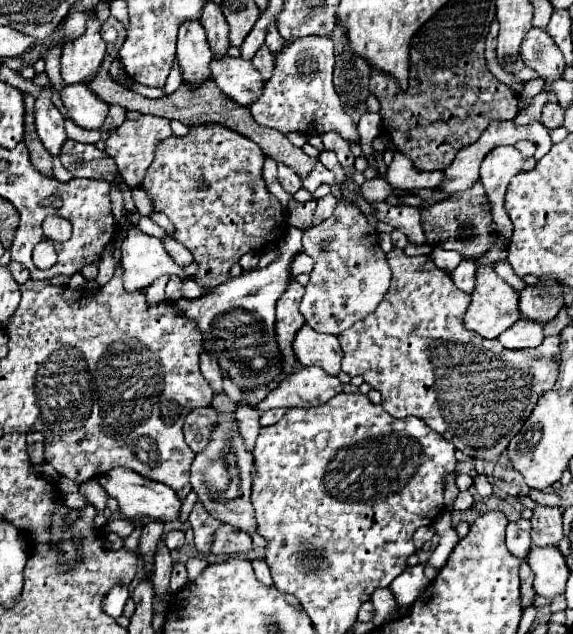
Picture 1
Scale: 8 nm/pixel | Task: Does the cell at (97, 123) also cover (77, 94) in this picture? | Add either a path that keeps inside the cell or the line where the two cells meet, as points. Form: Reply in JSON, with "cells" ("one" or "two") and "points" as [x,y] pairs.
{"cells":"one","points":[[80,111]]}

